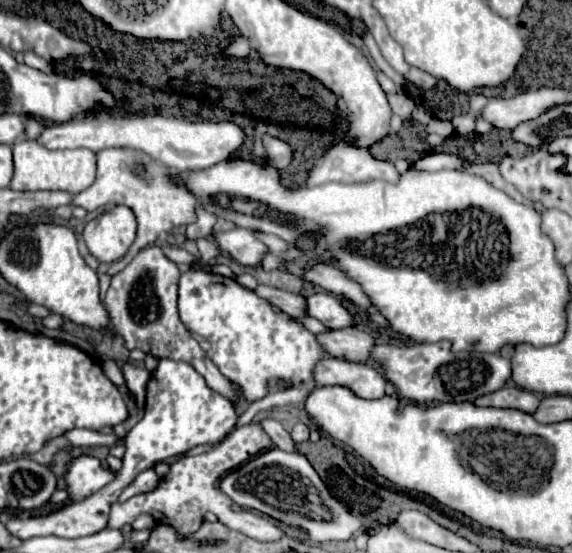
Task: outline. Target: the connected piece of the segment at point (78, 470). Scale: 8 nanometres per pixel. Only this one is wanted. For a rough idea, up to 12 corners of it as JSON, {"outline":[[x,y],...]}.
{"outline":[[90,454],[72,458],[64,474],[74,502],[92,496],[114,478]]}

